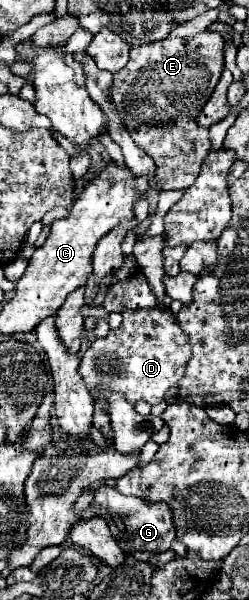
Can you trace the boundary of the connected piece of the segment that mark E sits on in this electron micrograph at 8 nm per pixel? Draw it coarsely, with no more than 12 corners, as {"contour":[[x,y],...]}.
{"contour":[[218,32],[130,50],[112,102],[156,162],[194,184],[210,152],[196,116],[224,68]]}

